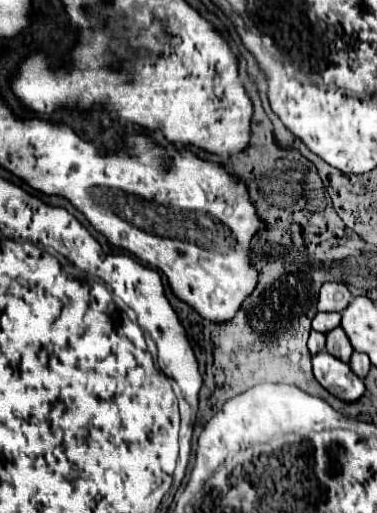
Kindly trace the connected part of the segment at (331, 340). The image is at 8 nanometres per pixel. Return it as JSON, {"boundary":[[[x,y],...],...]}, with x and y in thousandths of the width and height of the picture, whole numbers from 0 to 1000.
{"boundary":[[[886,639],[865,651],[865,682],[902,698],[907,706],[928,706],[928,694],[934,694],[934,674],[928,674],[928,663],[923,655],[912,651],[907,639]]]}

